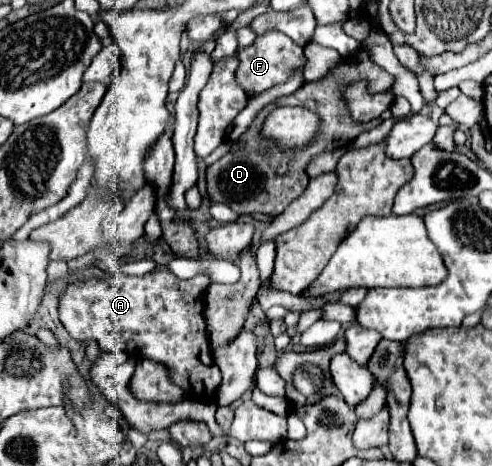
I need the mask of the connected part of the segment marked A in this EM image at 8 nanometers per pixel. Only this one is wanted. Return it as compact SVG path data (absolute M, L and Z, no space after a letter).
M163 269L143 277L117 275L95 283L91 279L65 289L59 319L73 339L93 339L101 351L125 351L151 359L167 367L171 381L185 391L187 399L211 403L221 387L221 371L213 361L205 329L203 297L207 287L209 281L205 277L181 281Z

